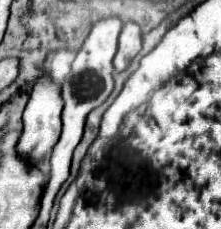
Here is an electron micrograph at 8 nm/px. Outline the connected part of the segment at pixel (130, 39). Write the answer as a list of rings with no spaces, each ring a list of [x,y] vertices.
[[[127,22],[119,34],[119,50],[113,60],[115,70],[123,72],[129,66],[129,62],[137,56],[139,48],[141,48],[141,28],[133,22]]]

